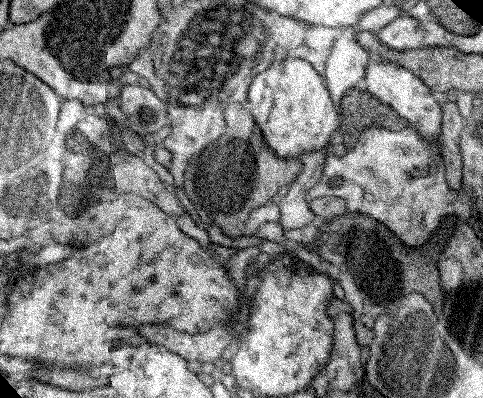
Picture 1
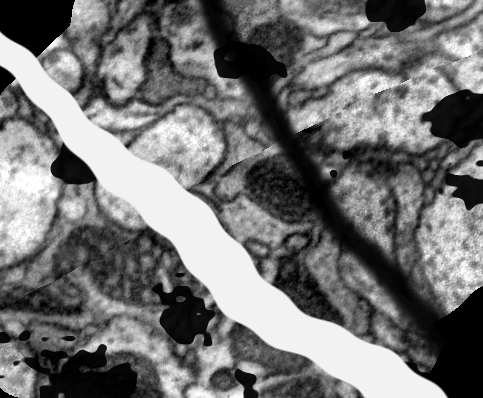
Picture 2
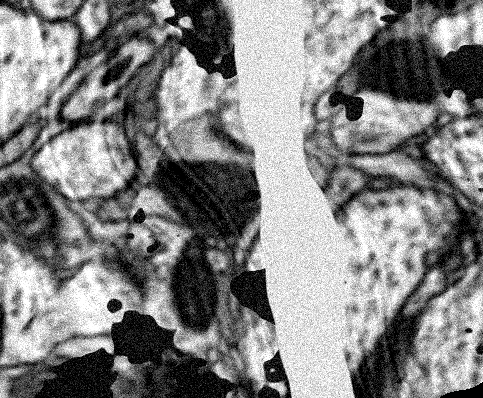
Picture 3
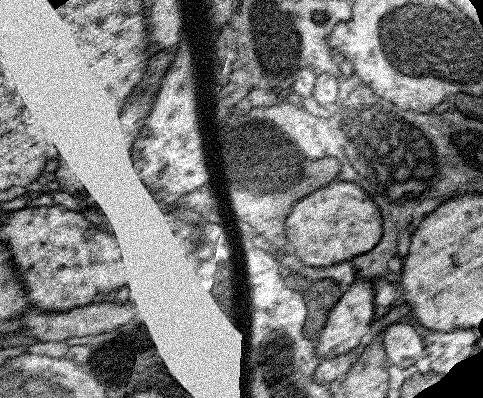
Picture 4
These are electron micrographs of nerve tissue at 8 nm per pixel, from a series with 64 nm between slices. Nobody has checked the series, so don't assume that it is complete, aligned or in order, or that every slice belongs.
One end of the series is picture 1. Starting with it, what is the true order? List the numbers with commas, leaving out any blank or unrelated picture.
1, 2, 4, 3

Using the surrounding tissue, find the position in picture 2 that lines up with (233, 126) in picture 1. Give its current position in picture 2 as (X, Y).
(240, 189)

